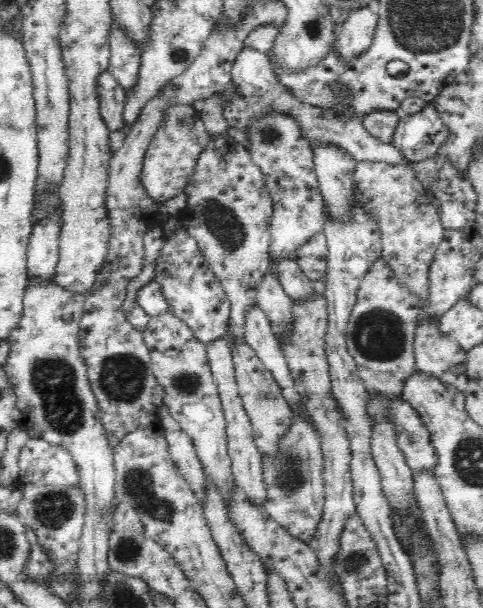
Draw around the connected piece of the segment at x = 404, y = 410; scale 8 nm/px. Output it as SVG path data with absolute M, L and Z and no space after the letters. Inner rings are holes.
M369 396L369 414L373 421L384 415L393 417L397 430L397 442L410 469L429 469L433 471L438 463L430 432L422 424L418 412L401 398L386 400L382 396Z

